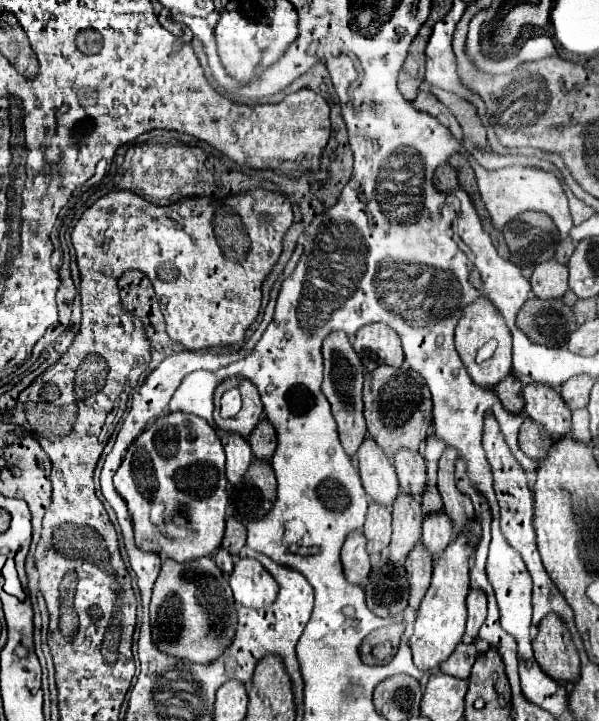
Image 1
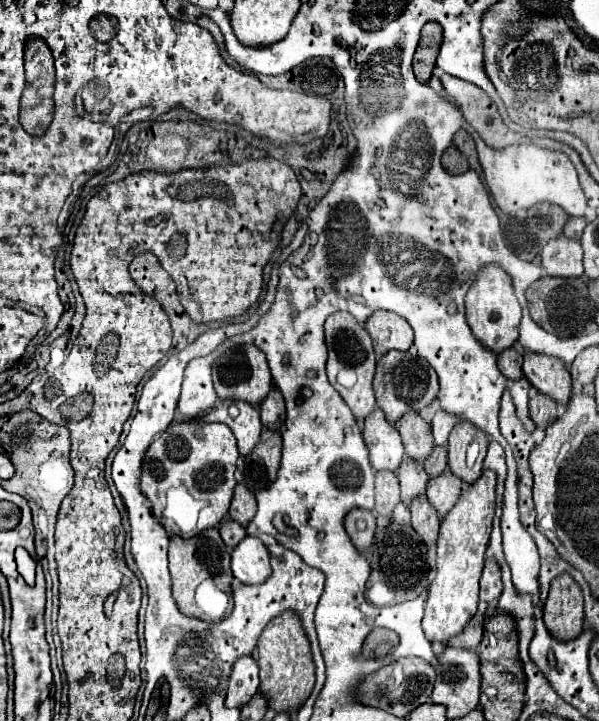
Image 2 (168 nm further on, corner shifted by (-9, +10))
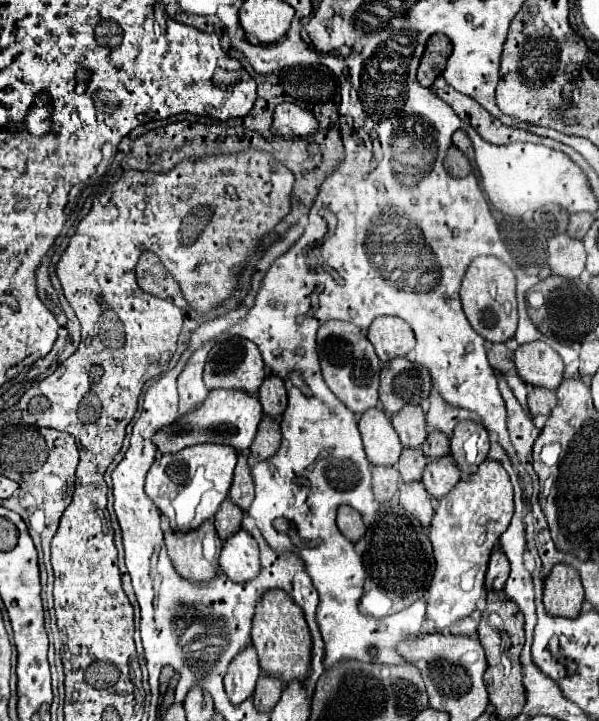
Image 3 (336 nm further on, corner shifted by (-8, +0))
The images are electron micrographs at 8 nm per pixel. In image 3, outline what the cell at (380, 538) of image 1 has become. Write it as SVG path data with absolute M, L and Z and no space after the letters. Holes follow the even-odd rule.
M372 466L372 488L378 502L386 502L394 496L400 484L400 474L392 466Z

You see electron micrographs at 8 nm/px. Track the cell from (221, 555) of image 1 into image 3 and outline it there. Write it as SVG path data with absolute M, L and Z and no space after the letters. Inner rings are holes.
M230 498L222 502L222 506L218 508L218 514L214 516L214 526L218 536L226 540L240 528L240 522L242 522L242 510Z

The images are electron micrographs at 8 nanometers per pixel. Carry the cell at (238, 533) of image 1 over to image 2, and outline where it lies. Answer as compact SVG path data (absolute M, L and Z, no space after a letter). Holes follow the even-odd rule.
M237 484L235 496L233 496L233 502L231 502L231 510L229 510L229 518L247 528L247 524L255 516L255 508L257 508L255 496L243 484Z

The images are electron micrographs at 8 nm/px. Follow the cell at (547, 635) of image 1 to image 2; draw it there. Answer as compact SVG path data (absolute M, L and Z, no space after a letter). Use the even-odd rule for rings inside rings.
M561 574L551 582L543 622L559 642L573 640L583 632L583 594L569 574Z

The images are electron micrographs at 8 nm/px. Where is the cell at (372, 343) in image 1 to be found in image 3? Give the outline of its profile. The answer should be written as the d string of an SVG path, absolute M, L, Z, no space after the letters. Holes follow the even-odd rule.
M396 316L376 318L368 330L368 340L376 348L376 354L382 362L388 362L396 356L406 356L414 348L412 328Z

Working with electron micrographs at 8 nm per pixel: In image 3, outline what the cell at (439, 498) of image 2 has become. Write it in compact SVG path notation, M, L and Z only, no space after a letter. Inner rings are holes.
M450 454L428 462L426 470L422 474L422 484L426 486L428 494L432 498L442 498L444 494L448 494L454 488L454 482L458 482L462 476L462 472L458 470L454 458L450 458Z

